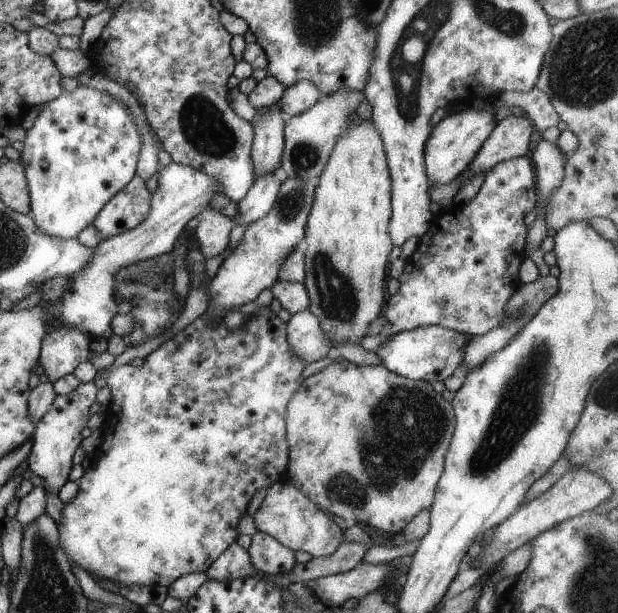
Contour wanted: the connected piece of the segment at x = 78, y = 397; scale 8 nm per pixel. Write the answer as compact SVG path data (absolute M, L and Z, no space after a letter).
M94 382L78 384L73 392L67 394L55 394L49 410L35 423L33 429L32 445L27 455L27 474L38 475L42 479L45 493L58 493L58 490L66 481L72 466L72 456L80 445L80 431L88 421L88 407L95 401L97 392Z

